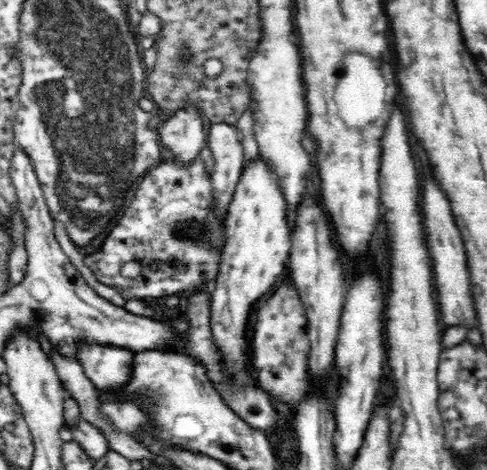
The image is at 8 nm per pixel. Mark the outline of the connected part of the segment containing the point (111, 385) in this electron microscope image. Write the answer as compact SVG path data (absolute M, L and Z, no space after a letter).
M112 346L84 347L80 362L86 377L102 392L117 393L129 380L129 371L134 352Z

